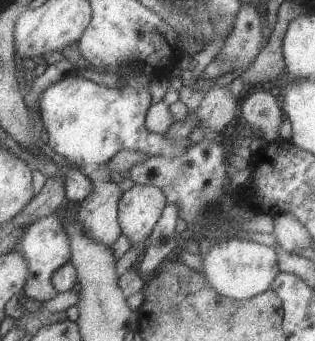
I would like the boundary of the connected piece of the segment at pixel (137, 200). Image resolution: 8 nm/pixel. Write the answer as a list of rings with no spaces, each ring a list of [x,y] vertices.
[[[137,185],[124,192],[121,200],[121,222],[124,233],[135,246],[148,244],[149,236],[167,206],[162,189],[153,185]]]

